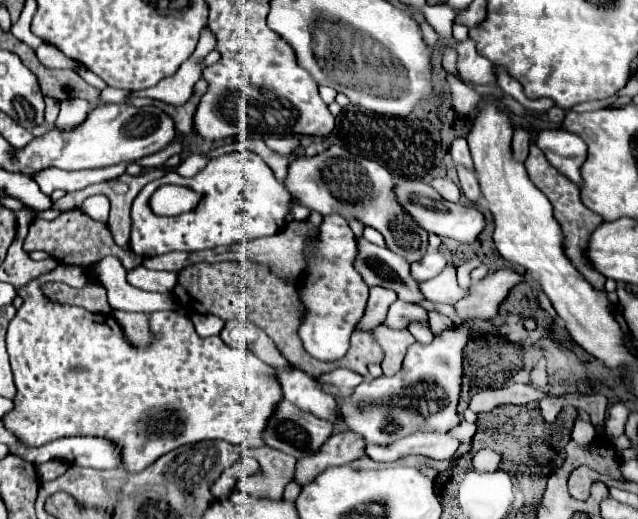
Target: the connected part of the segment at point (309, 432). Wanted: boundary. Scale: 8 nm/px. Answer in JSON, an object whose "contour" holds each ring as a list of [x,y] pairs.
{"contour":[[[283,400],[269,420],[263,440],[267,446],[301,460],[315,454],[331,434],[331,422],[325,422],[313,414],[305,414],[291,402]]]}

